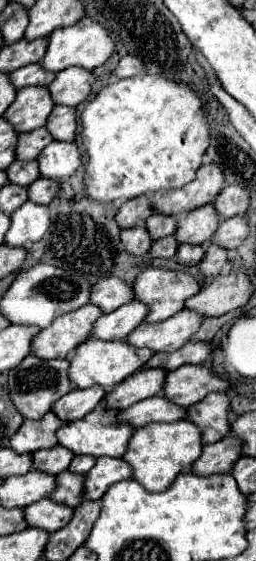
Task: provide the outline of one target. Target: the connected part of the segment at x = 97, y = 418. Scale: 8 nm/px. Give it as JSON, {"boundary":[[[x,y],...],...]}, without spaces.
{"boundary":[[[98,407],[94,411],[90,411],[84,419],[66,423],[60,427],[60,431],[56,431],[58,443],[72,449],[76,455],[108,455],[108,457],[122,457],[128,449],[128,441],[132,439],[136,427],[132,427],[130,423],[120,423],[118,421],[118,413],[116,409],[104,409]]]}

